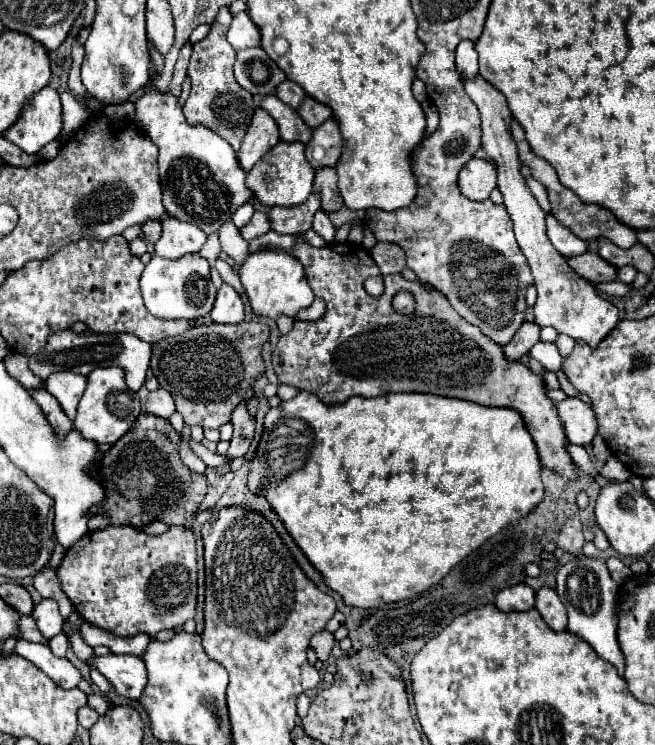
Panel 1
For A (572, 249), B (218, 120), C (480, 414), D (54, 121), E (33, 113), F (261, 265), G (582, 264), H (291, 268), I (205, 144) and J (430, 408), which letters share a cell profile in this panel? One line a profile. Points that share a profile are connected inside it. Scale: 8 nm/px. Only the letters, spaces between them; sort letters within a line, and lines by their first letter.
A
B
C J
D E
F H
G
I

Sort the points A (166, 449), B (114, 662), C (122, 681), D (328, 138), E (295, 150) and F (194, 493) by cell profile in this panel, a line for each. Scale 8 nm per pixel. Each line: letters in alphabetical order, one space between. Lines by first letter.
A F
B C
D
E

